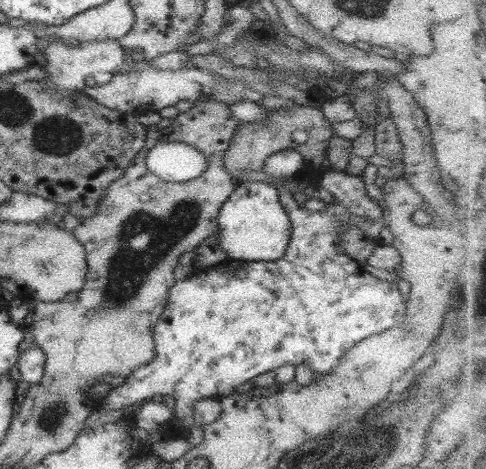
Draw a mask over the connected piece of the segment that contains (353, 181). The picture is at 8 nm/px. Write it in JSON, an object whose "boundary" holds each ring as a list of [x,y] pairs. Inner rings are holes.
{"boundary":[[[333,169],[327,170],[320,181],[322,188],[332,194],[336,202],[327,203],[327,208],[321,213],[313,213],[311,210],[300,208],[293,198],[287,187],[278,186],[278,197],[280,203],[283,205],[285,212],[289,215],[291,229],[291,238],[289,239],[285,254],[272,262],[267,261],[242,261],[241,259],[231,259],[224,261],[215,267],[199,269],[192,272],[184,280],[178,280],[169,289],[167,304],[160,314],[159,321],[155,324],[154,342],[156,349],[156,356],[151,360],[147,366],[139,366],[127,377],[121,386],[113,388],[105,400],[103,400],[103,408],[105,410],[117,410],[123,406],[132,406],[137,402],[145,402],[152,399],[157,399],[161,396],[171,396],[176,402],[174,414],[179,419],[185,428],[190,429],[192,426],[199,425],[193,420],[193,404],[203,400],[203,398],[211,398],[219,400],[220,398],[230,396],[232,392],[241,386],[243,383],[254,379],[256,375],[275,371],[277,368],[290,364],[295,368],[299,366],[309,366],[315,375],[326,375],[335,370],[335,366],[339,366],[339,360],[347,354],[347,350],[351,350],[357,342],[361,342],[372,335],[379,334],[395,328],[404,321],[405,318],[405,301],[406,299],[399,293],[397,288],[397,281],[383,281],[373,277],[370,273],[364,270],[363,265],[359,264],[356,260],[349,258],[348,254],[339,246],[340,240],[340,222],[348,224],[357,224],[359,226],[367,226],[374,222],[375,219],[383,216],[382,208],[378,205],[377,201],[372,201],[367,195],[364,180],[361,176],[348,175],[346,172],[335,171]]]}

